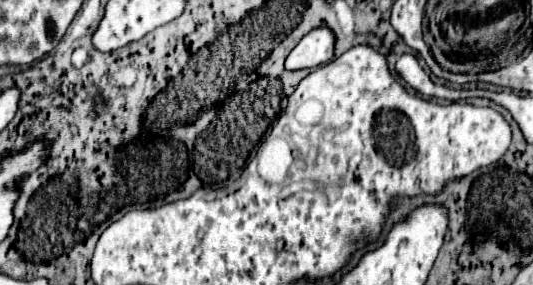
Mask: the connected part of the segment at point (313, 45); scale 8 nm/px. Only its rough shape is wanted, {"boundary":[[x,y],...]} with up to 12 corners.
{"boundary":[[321,27],[287,55],[285,69],[315,69],[333,59],[335,35]]}

